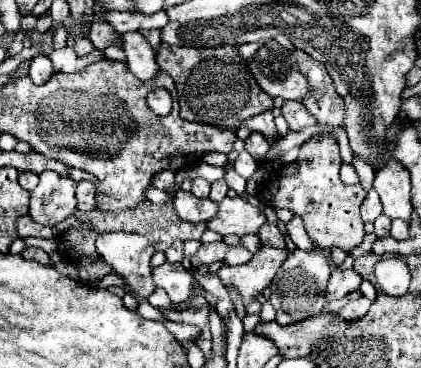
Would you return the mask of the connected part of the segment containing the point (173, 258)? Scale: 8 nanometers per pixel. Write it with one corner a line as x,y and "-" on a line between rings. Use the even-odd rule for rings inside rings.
176,240
168,250
166,250
166,258
168,258
168,262
180,262
182,260
182,256
184,256
184,250
182,250
182,246
184,246
184,242
182,240

